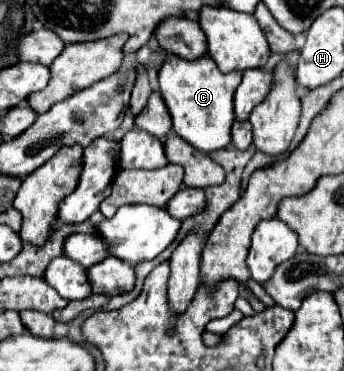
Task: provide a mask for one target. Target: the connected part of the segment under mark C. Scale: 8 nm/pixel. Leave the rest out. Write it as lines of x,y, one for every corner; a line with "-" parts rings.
170,55
158,71
160,93
172,115
172,125
178,137
188,141
194,149
210,153
230,145
230,127
234,123
234,91
242,81
242,73
220,73
210,55
198,59
182,59

